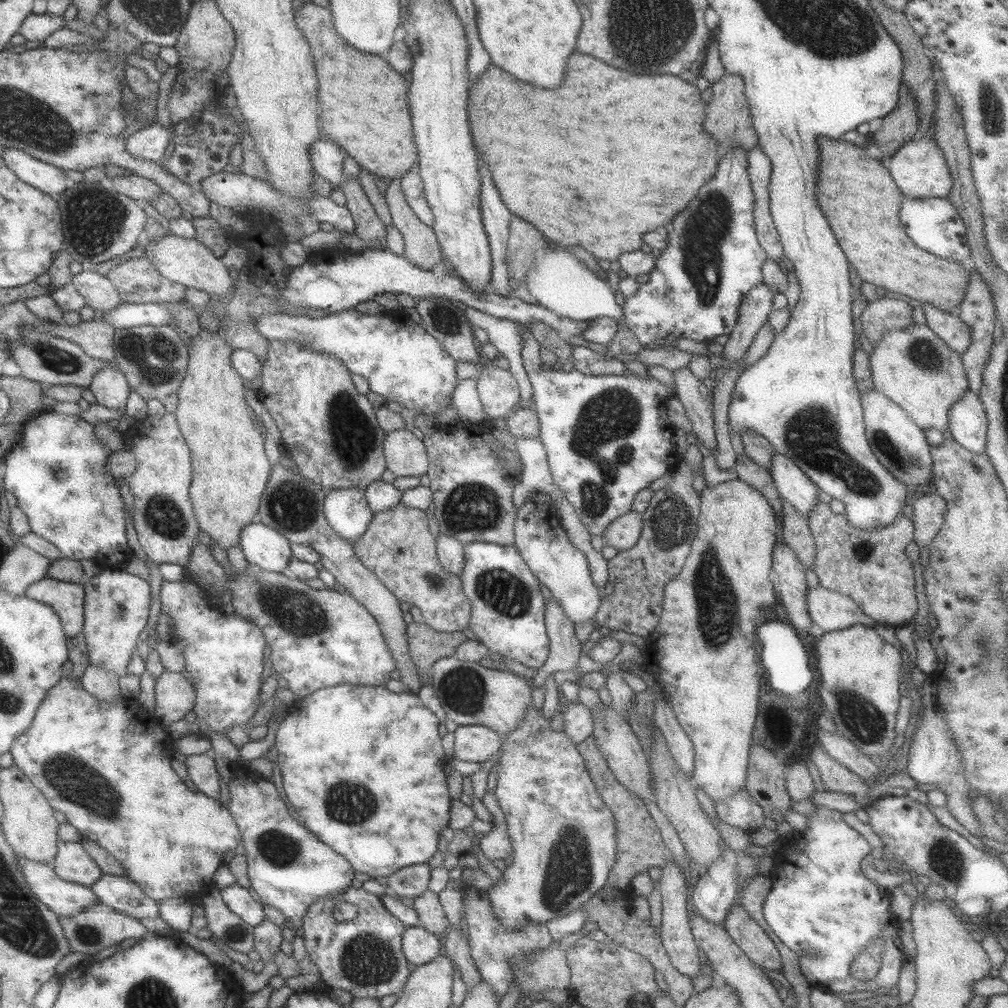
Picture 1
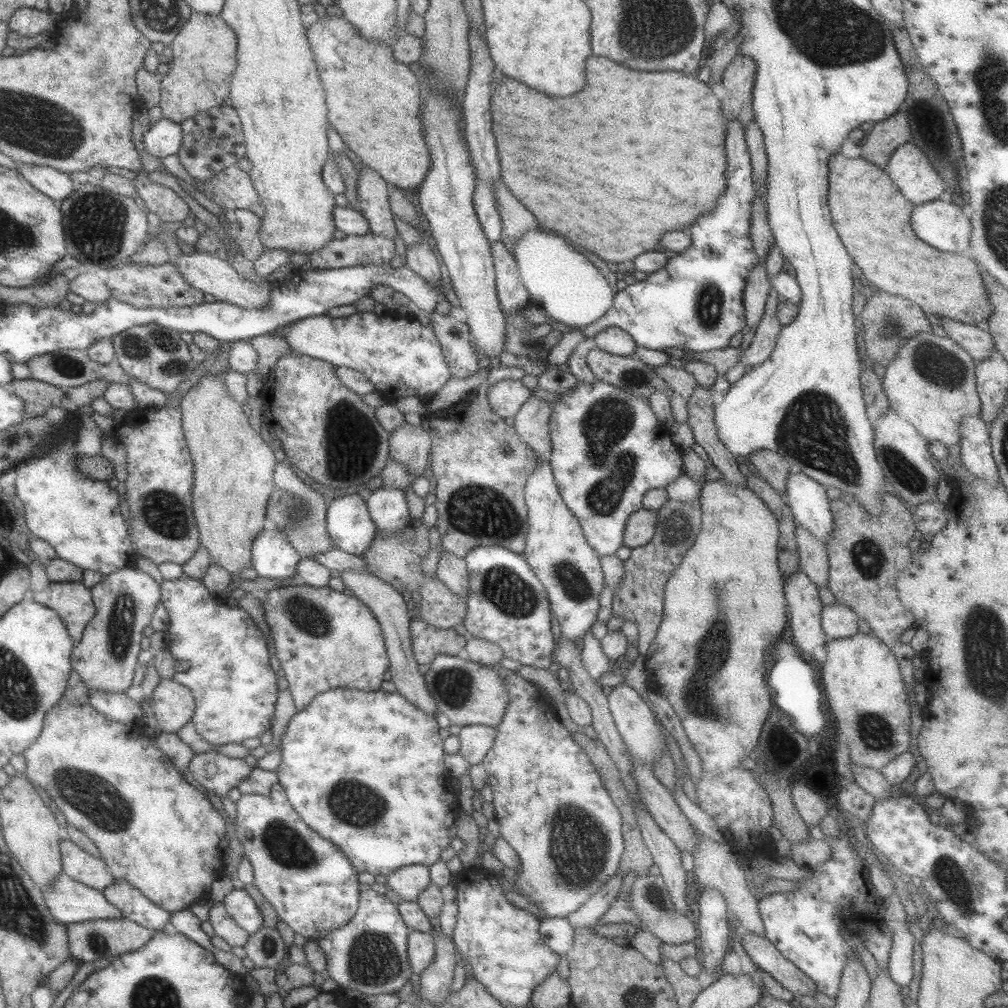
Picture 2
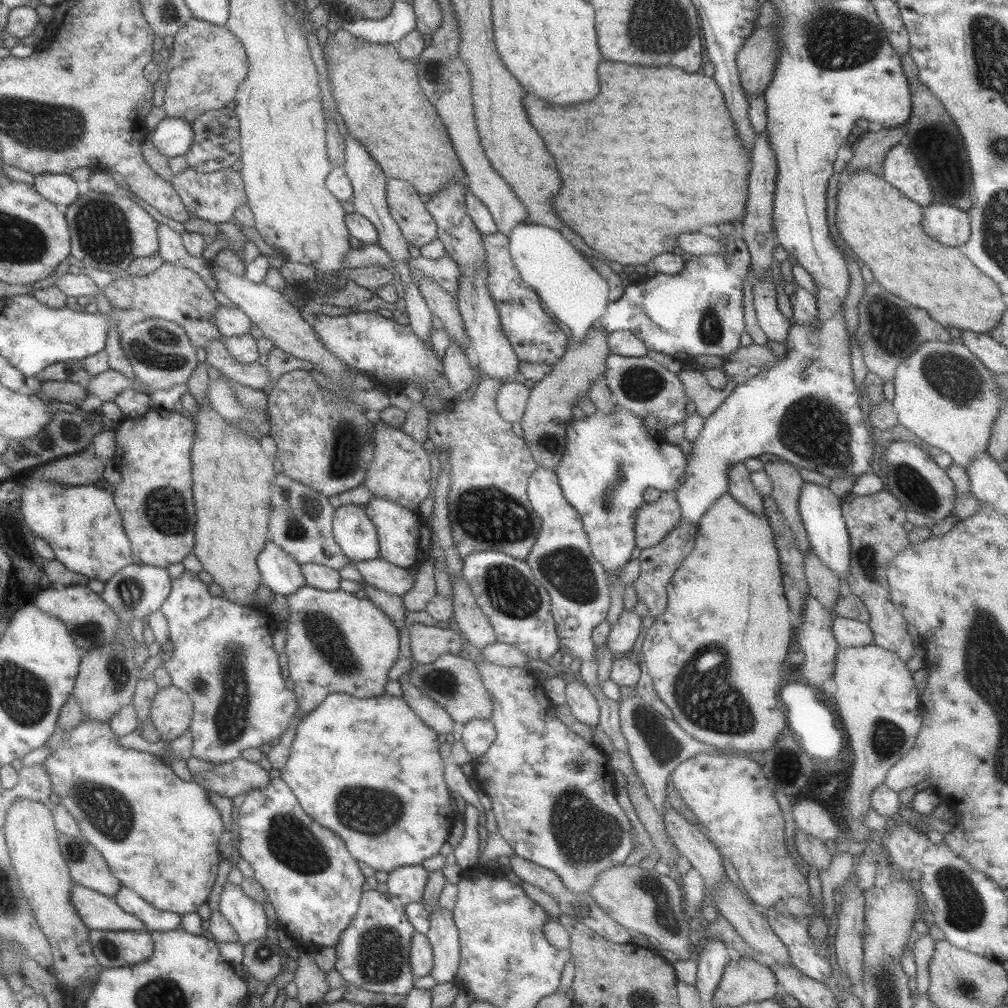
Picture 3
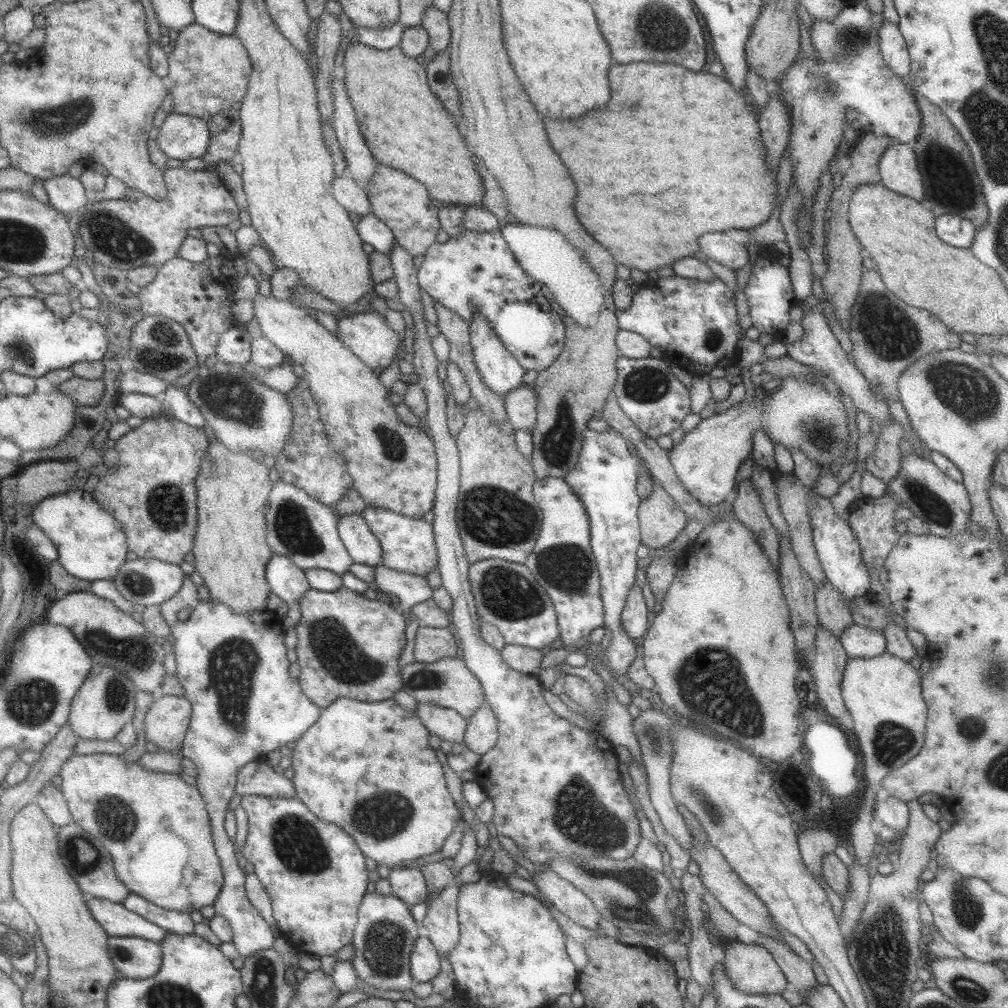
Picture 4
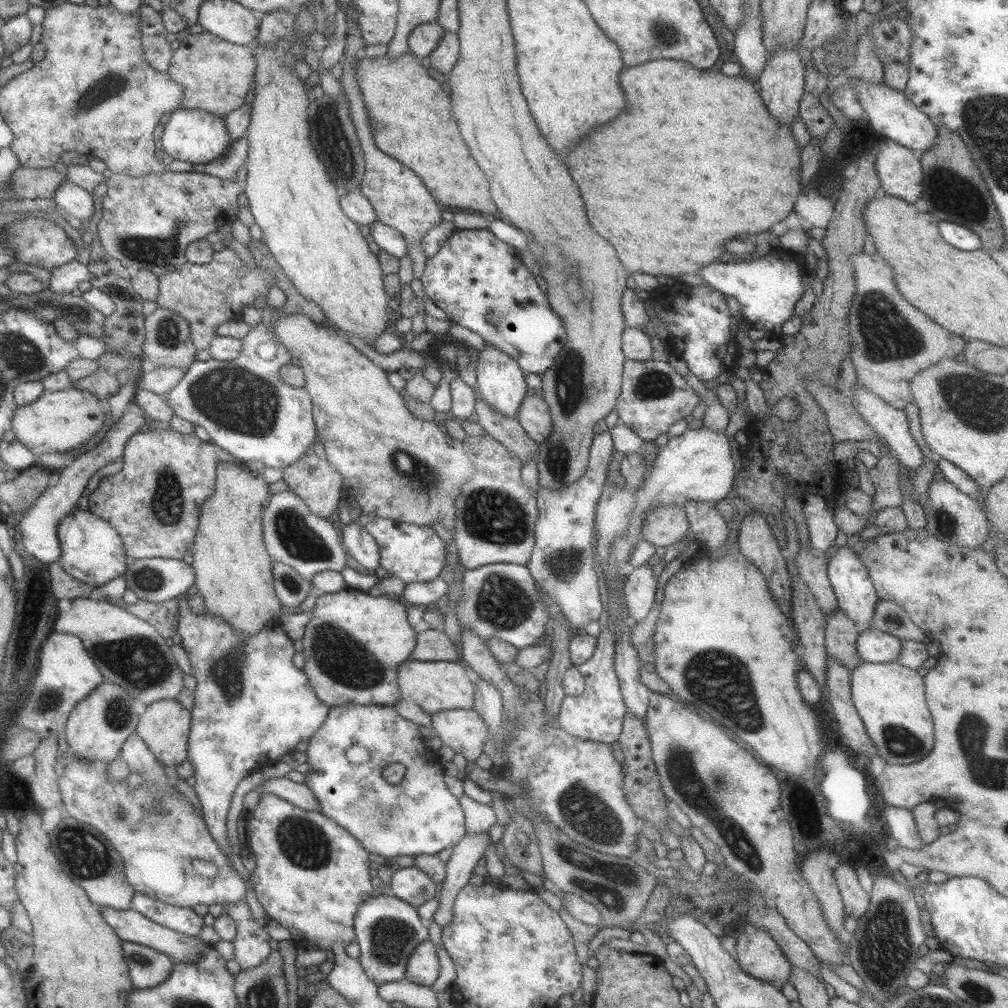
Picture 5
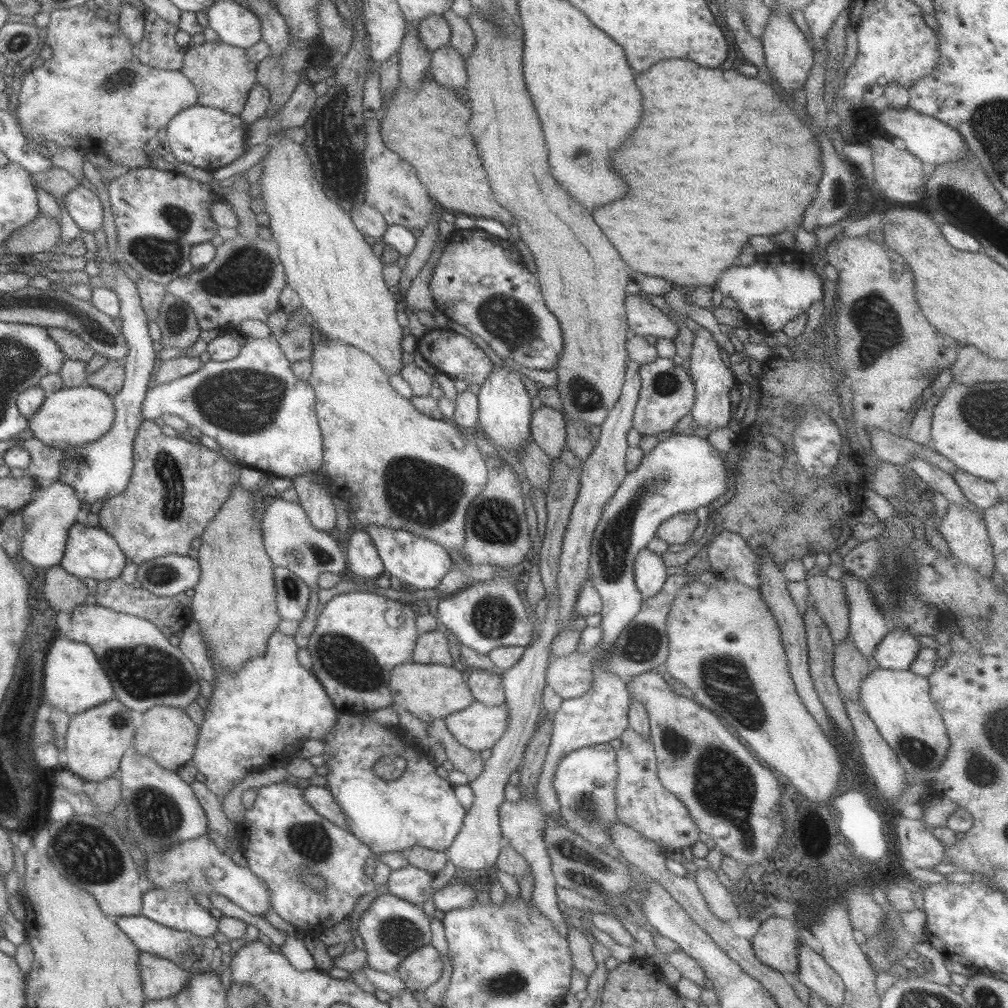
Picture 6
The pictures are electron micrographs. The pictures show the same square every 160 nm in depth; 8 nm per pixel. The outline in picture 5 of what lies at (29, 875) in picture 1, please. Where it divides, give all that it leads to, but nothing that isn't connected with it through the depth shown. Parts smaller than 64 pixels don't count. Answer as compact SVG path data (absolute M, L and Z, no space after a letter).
M100 906L102 918L115 930L115 933L123 940L135 942L144 946L149 946L158 952L171 956L174 961L191 963L197 961L206 949L212 947L212 944L205 943L196 936L184 936L175 930L166 928L161 924L152 922L137 910L115 909L111 906Z

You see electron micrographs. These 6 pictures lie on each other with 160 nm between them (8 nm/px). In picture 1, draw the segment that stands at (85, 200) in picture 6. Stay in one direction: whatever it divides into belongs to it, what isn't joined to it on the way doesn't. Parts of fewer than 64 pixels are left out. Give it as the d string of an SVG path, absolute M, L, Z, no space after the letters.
M4 147L1 156L8 169L12 170L20 180L46 194L61 195L68 189L67 176L62 168L12 147Z

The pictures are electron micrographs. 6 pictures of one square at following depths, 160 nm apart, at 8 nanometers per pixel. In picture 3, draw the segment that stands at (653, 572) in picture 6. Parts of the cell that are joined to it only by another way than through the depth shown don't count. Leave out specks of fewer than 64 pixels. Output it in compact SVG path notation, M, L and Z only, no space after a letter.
M624 611L620 618L611 626L611 631L607 637L606 647L612 654L622 654L631 651L640 630L642 630L642 616L634 611Z

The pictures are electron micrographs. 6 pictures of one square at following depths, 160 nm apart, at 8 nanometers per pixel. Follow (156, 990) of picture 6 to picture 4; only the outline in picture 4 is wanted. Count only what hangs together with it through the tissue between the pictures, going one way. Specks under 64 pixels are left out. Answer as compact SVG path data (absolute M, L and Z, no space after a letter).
M109 936L108 956L116 970L128 978L150 978L161 969L161 945L145 938Z

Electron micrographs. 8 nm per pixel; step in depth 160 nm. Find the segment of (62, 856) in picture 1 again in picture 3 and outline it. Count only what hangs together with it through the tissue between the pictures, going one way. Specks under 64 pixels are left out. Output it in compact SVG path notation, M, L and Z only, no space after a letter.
M60 835L59 845L74 883L113 898L122 883L111 873L101 852L84 836L74 838Z

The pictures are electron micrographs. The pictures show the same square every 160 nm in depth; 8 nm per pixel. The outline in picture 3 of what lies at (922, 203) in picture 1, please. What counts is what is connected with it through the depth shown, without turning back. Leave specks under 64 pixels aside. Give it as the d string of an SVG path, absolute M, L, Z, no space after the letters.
M930 204L921 225L930 238L946 246L963 248L971 235L969 213L952 205Z

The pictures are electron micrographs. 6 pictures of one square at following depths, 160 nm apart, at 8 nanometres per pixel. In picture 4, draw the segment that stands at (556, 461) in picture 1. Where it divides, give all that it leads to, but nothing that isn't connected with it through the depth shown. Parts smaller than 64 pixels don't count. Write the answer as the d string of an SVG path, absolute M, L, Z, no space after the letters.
M615 428L602 432L586 429L573 469L563 476L574 494L584 505L590 518L591 550L601 577L601 597L605 608L605 626L612 631L612 643L606 649L605 658L618 674L626 674L628 665L640 656L639 641L630 638L623 630L621 614L626 597L636 581L637 550L641 544L639 506L641 498L637 480L641 470L647 470L646 461L630 452L628 439Z

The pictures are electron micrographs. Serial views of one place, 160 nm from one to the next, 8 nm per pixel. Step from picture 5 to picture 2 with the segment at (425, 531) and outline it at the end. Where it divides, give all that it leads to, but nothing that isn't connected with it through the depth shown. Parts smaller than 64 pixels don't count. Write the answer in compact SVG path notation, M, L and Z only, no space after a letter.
M382 487L366 495L369 514L382 532L396 536L410 522L408 501L403 490Z

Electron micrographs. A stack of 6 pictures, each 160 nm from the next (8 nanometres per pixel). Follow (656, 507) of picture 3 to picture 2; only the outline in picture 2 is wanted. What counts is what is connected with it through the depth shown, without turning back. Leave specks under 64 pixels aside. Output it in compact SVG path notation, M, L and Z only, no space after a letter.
M639 509L634 512L624 528L622 545L630 549L647 544L656 532L658 512L654 510Z

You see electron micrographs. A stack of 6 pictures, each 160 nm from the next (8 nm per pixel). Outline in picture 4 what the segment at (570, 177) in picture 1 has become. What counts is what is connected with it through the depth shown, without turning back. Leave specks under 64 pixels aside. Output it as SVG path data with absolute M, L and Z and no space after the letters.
M632 62L632 64L614 64L608 70L610 80L610 102L598 110L590 110L588 114L582 114L580 118L568 118L568 120L544 120L548 140L552 142L552 148L560 154L562 162L572 174L572 180L576 182L578 196L576 196L576 216L582 222L582 226L604 246L610 250L614 260L618 264L624 264L628 268L638 268L644 272L657 271L662 266L670 266L674 260L692 256L698 252L698 238L706 232L724 232L730 228L754 228L766 222L774 210L774 200L777 195L776 174L766 168L764 164L764 148L762 138L758 130L759 115L757 108L747 97L734 91L733 86L722 80L722 77L714 76L706 70L690 72L682 66L674 66L671 63Z

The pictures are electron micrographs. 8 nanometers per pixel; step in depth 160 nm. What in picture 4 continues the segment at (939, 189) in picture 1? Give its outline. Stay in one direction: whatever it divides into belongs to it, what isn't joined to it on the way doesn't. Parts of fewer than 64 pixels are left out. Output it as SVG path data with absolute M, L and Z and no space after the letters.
M912 144L890 145L879 163L881 184L895 193L922 202L926 198L926 190L922 186L917 159Z

